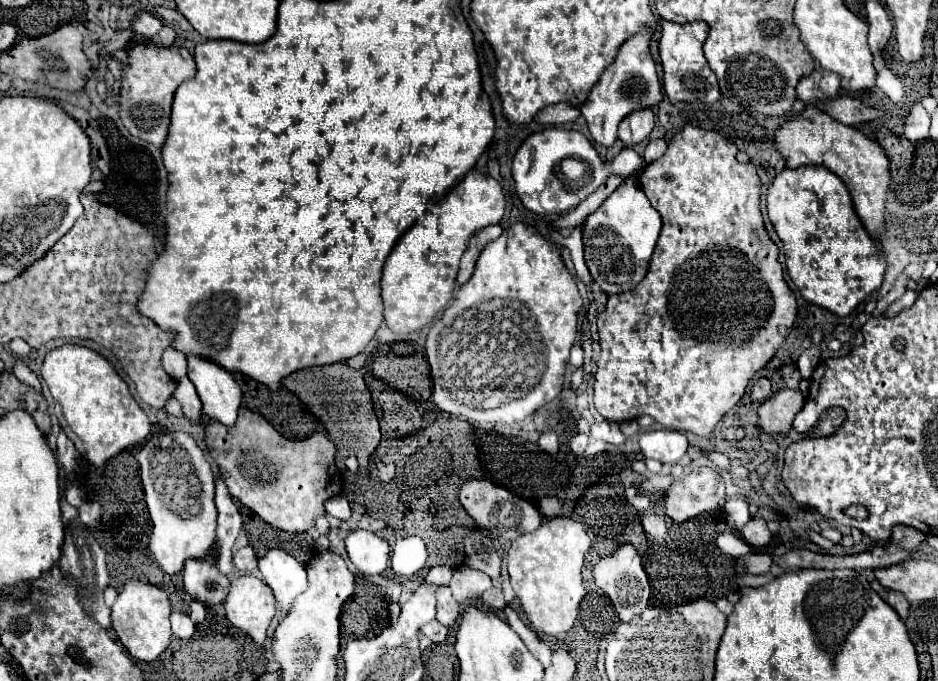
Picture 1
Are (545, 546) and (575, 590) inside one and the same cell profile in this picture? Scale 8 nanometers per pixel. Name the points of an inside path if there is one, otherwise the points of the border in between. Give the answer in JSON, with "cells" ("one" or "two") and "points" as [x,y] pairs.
{"cells":"one","points":[[560,562]]}

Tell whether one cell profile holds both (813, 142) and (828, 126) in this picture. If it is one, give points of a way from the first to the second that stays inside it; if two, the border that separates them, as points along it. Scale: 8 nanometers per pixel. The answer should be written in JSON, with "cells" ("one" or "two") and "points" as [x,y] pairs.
{"cells":"one","points":[[825,147]]}

